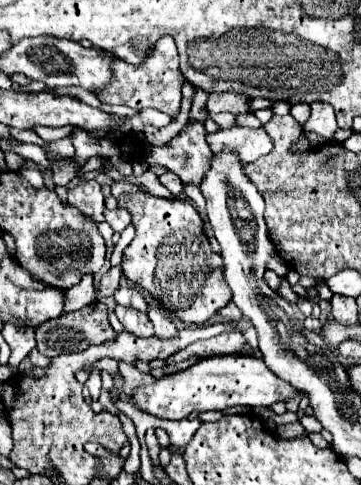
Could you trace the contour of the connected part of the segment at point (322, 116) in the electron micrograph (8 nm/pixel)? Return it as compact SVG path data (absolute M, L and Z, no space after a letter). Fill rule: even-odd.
M322 102L310 104L310 118L306 120L304 130L314 132L318 136L334 136L334 132L338 130L334 110Z

